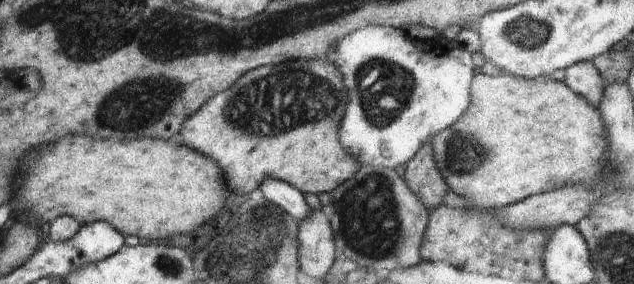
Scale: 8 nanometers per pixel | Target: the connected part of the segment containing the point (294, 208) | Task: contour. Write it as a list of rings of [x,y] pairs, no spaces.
[[[268,176],[262,181],[262,185],[258,185],[258,191],[258,197],[267,198],[281,206],[298,221],[302,221],[310,213],[311,208],[306,203],[303,193],[280,178],[270,179]]]

